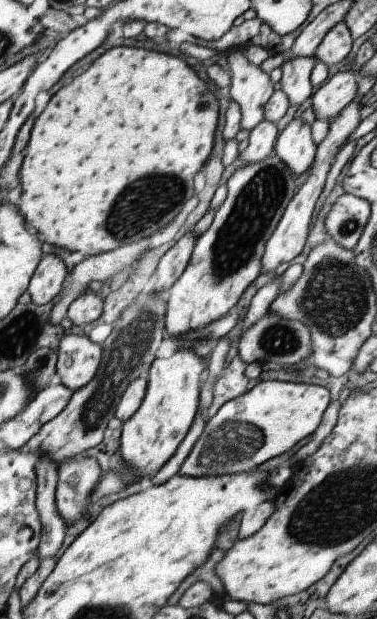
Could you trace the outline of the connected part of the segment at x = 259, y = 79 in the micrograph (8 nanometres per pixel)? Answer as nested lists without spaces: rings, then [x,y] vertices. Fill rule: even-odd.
[[[234,51],[224,61],[230,71],[229,96],[241,111],[239,127],[249,131],[264,119],[263,106],[274,92],[273,83],[259,65],[245,59],[243,52]]]

